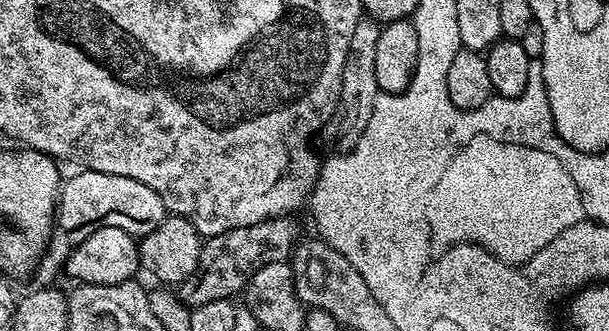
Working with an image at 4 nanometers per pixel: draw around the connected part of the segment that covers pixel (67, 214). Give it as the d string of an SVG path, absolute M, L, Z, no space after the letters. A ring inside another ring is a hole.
M82 170L74 173L62 181L57 197L57 228L67 235L68 245L80 244L93 230L101 230L101 226L113 226L117 230L125 230L130 236L142 238L157 230L161 226L163 217L168 215L168 210L161 202L161 198L153 190L141 186L141 182L133 182L129 178L121 178L113 174L101 174L100 172L85 172Z

